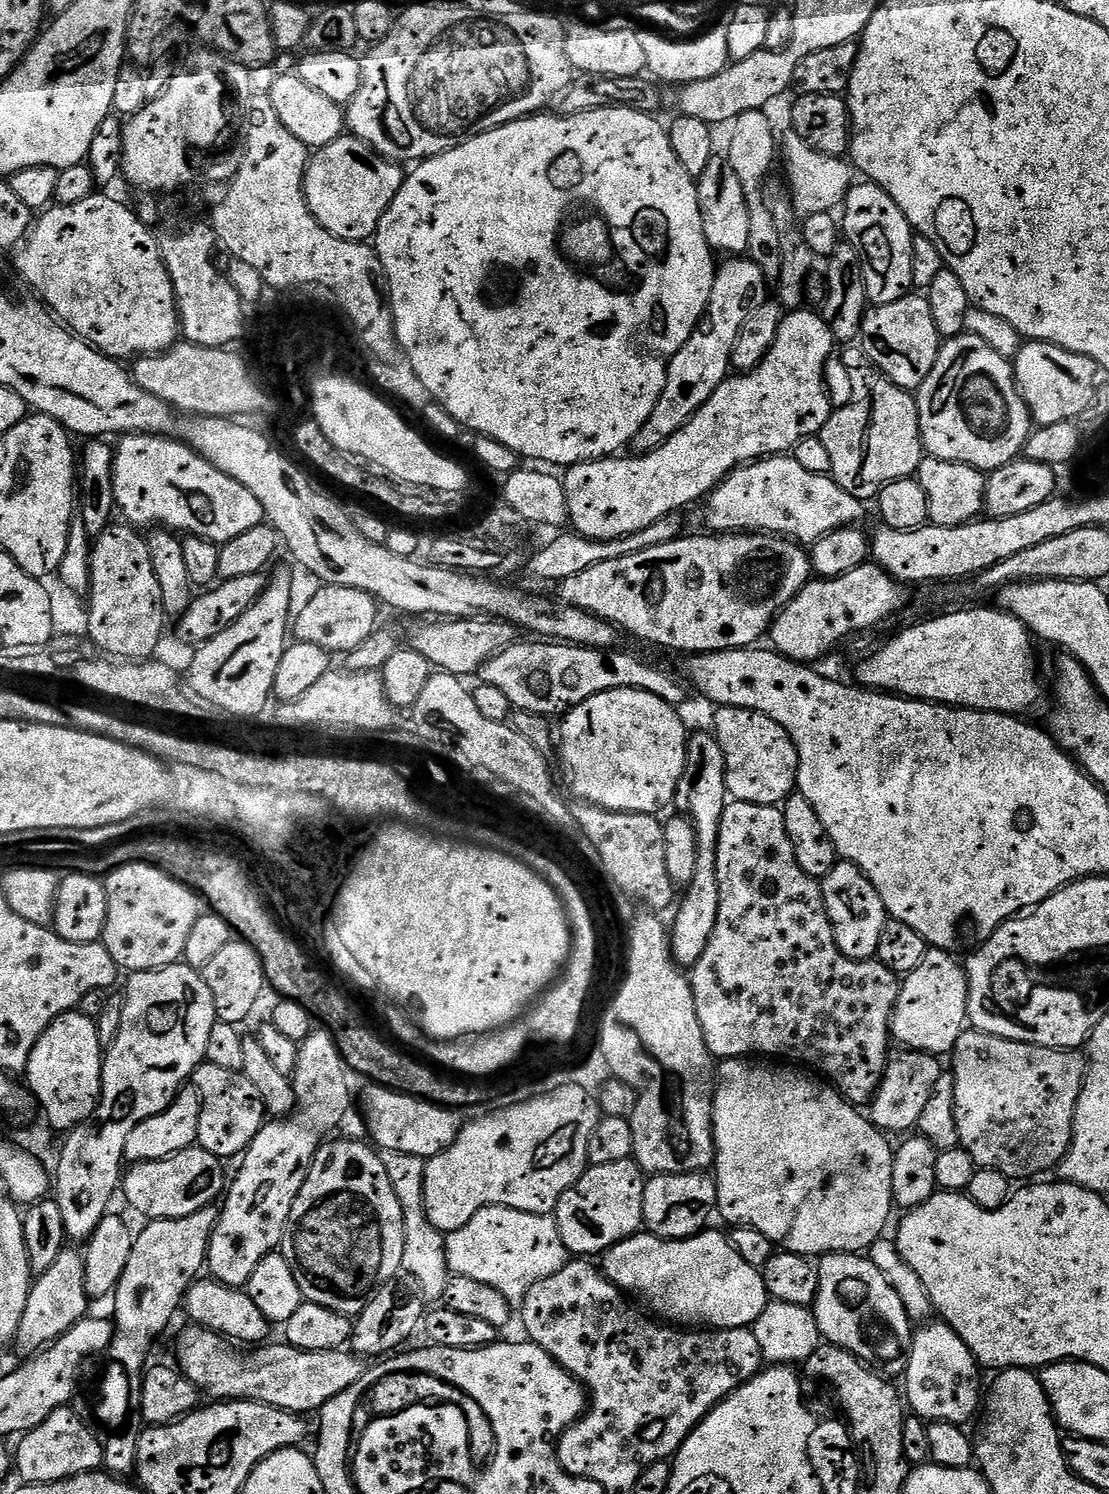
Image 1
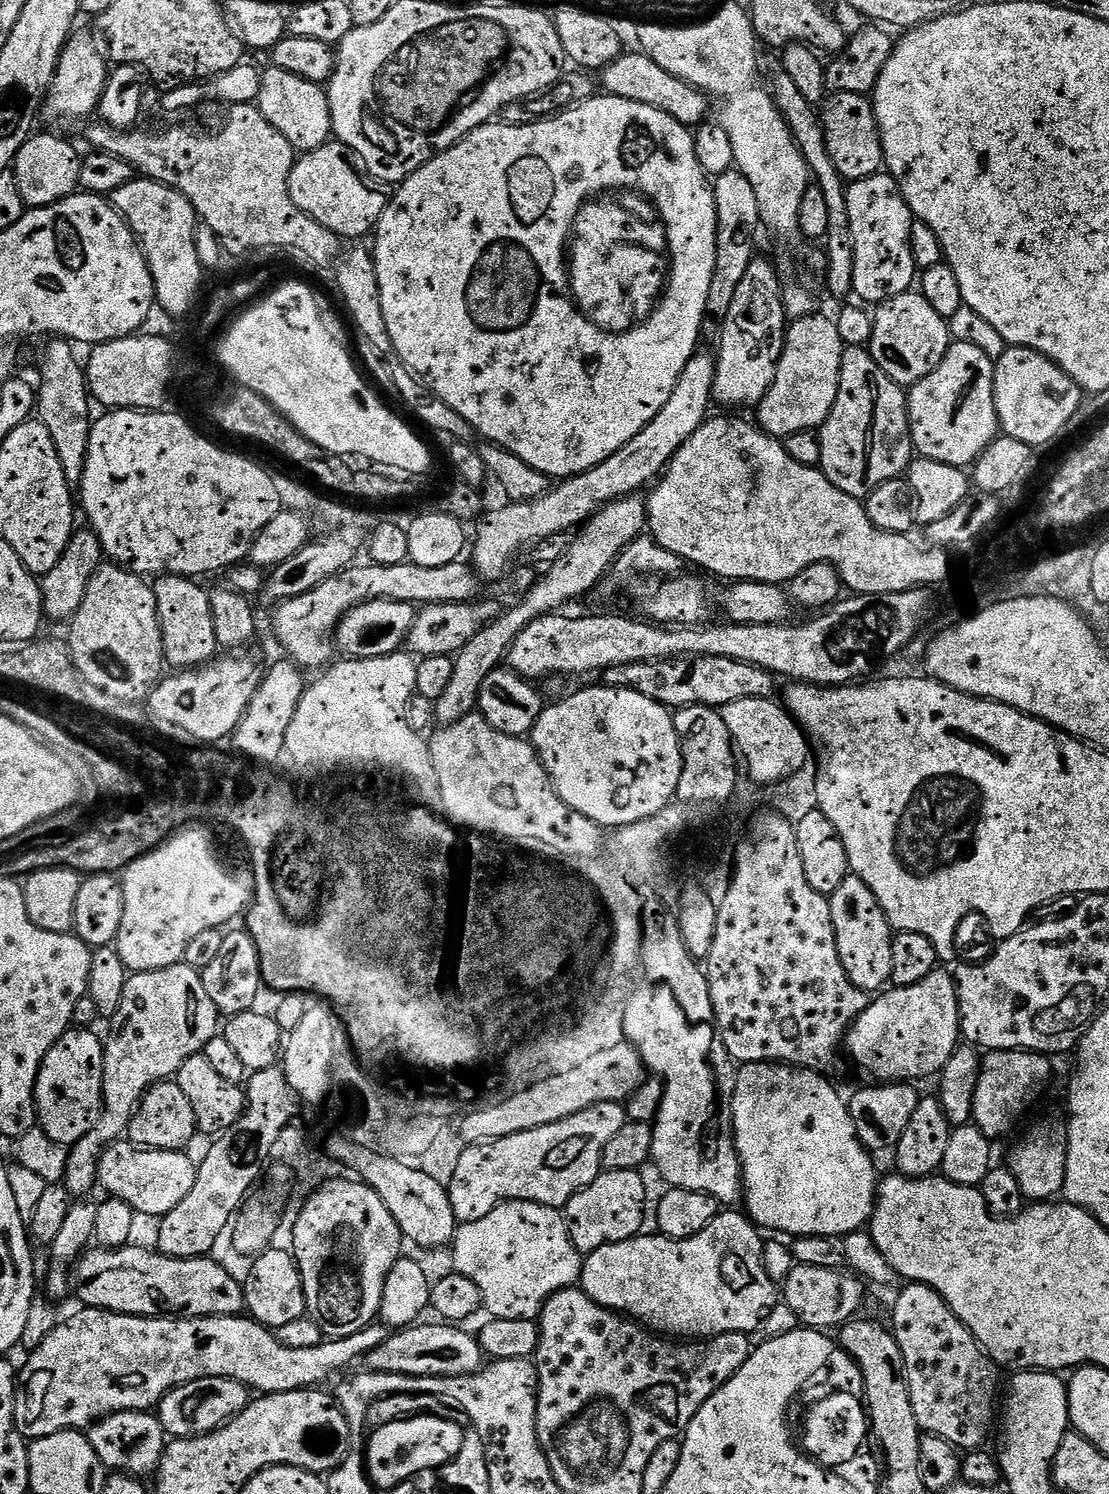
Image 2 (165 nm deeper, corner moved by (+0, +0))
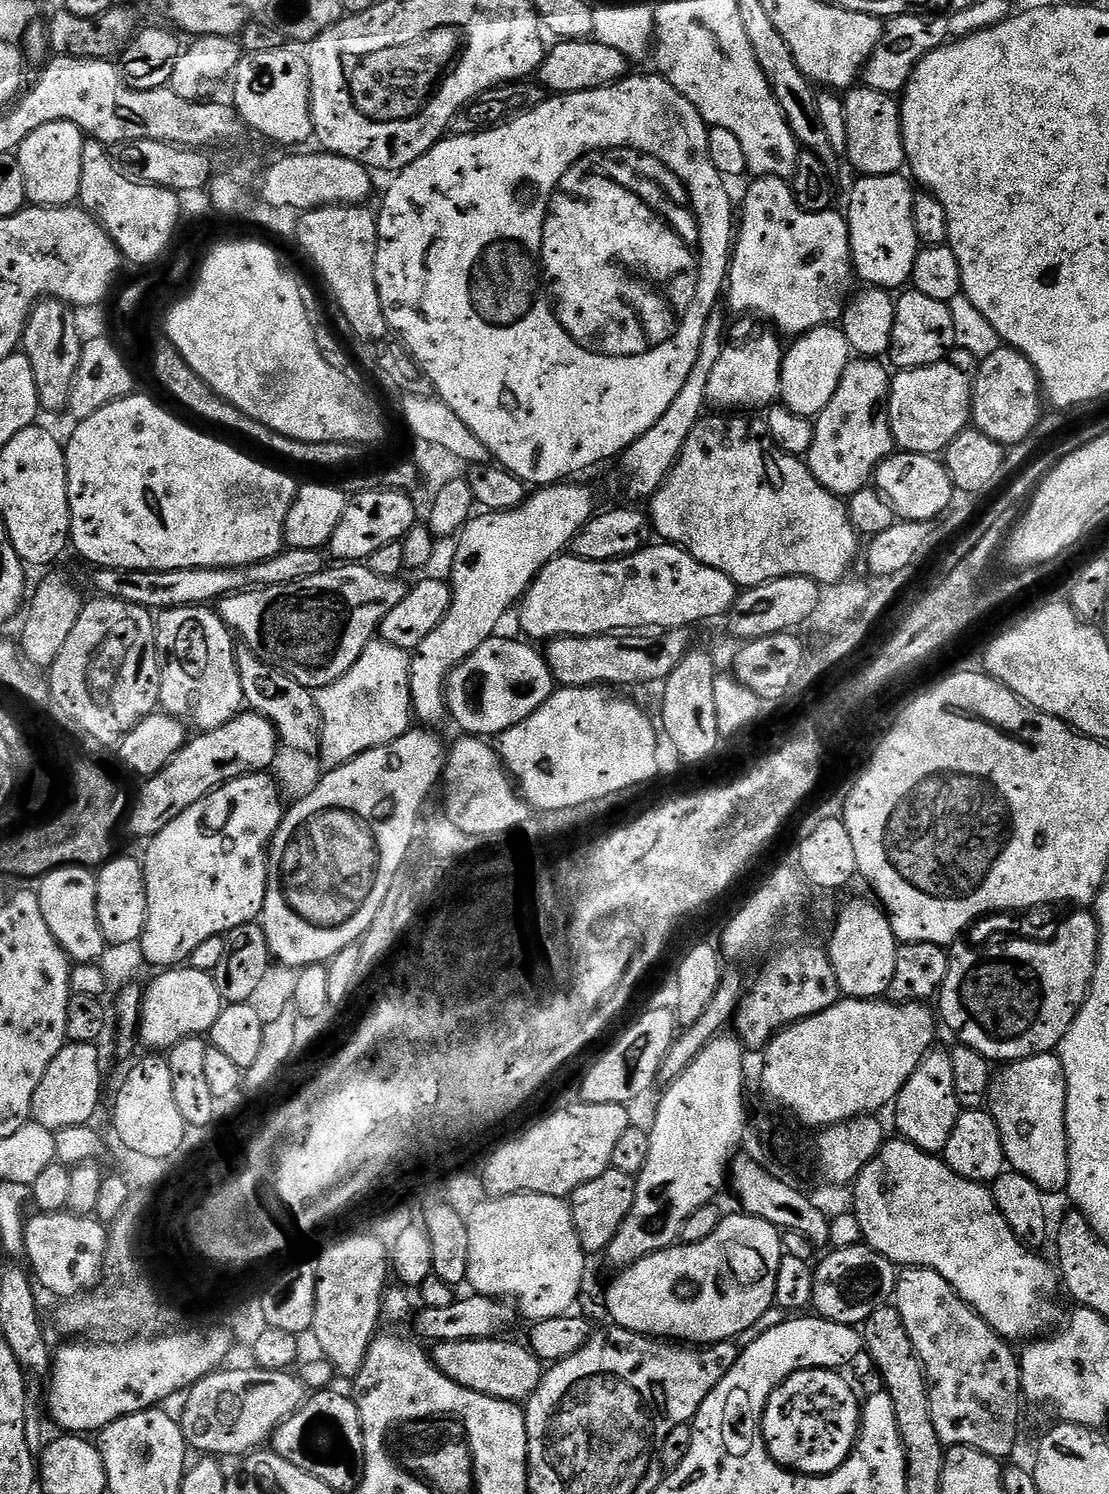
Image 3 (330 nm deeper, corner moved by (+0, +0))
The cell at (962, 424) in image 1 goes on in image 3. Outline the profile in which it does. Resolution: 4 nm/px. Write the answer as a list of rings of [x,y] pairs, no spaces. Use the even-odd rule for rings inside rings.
[[[953,350],[930,366],[906,368],[892,376],[888,417],[892,438],[899,451],[936,456],[969,427],[977,367],[974,354]]]

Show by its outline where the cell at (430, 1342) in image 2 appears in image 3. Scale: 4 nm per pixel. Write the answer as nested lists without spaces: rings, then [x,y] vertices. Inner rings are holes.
[[[504,1338],[442,1342],[431,1349],[430,1355],[438,1370],[442,1370],[450,1382],[458,1382],[458,1386],[466,1386],[466,1390],[499,1400],[527,1401],[534,1390],[538,1390],[540,1379],[544,1377],[542,1361],[530,1347],[500,1339]]]

